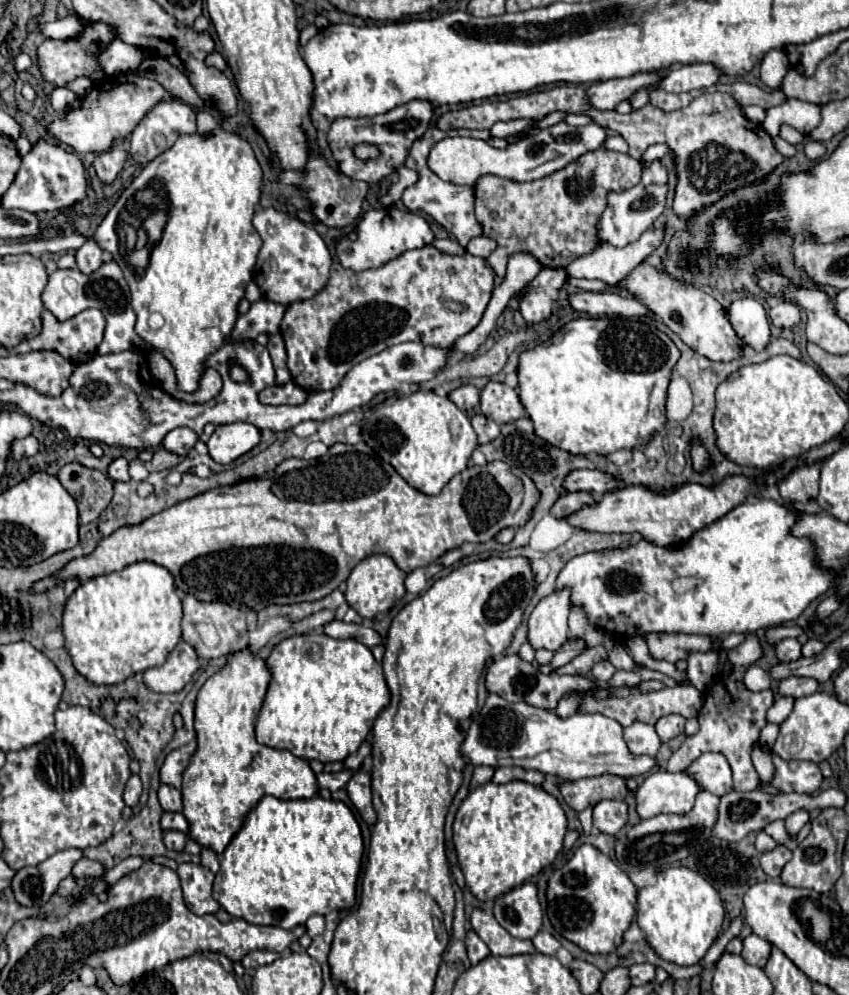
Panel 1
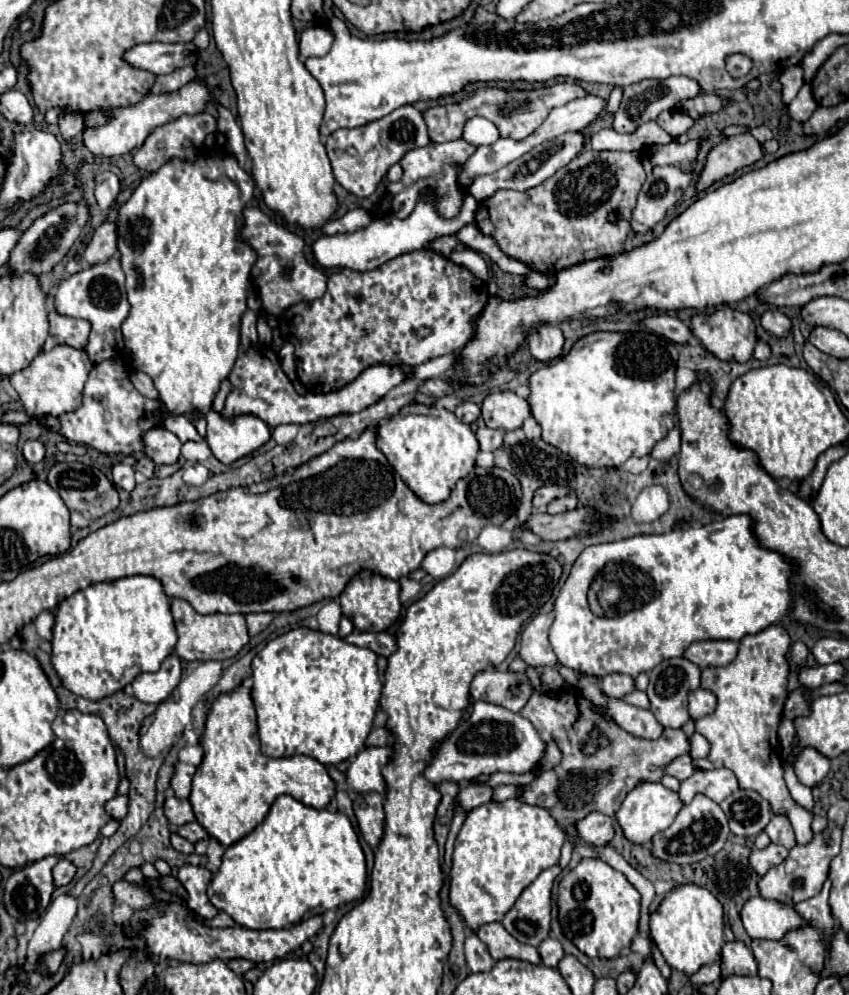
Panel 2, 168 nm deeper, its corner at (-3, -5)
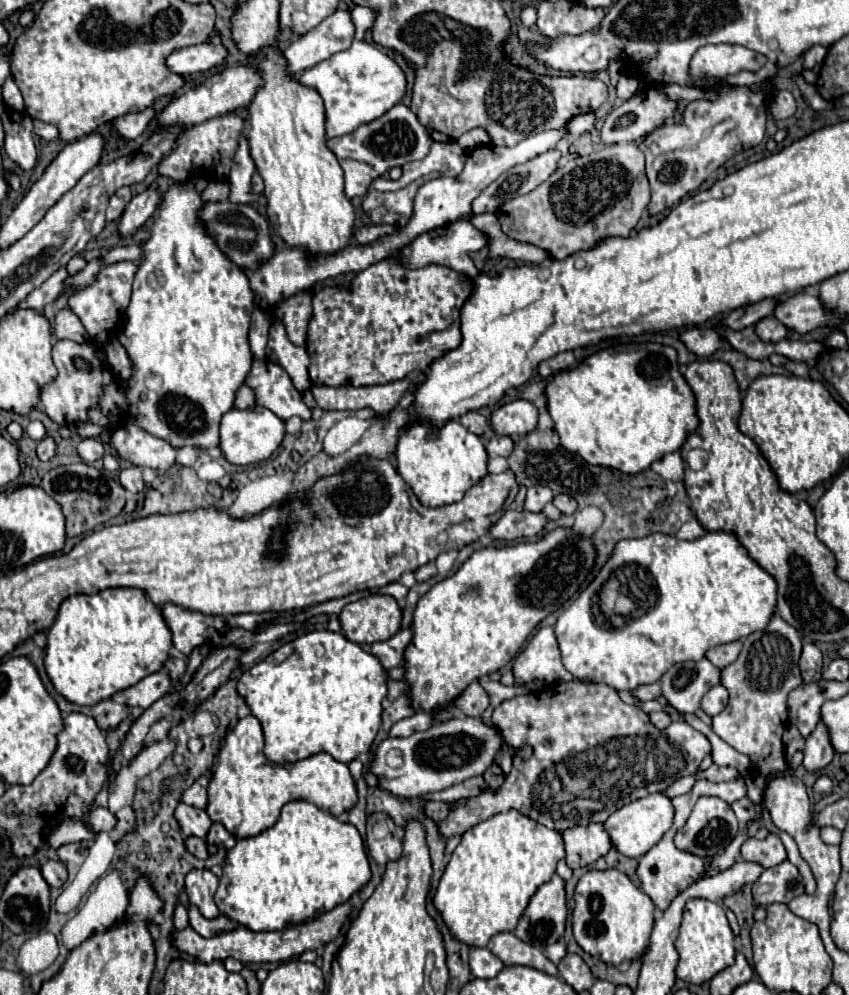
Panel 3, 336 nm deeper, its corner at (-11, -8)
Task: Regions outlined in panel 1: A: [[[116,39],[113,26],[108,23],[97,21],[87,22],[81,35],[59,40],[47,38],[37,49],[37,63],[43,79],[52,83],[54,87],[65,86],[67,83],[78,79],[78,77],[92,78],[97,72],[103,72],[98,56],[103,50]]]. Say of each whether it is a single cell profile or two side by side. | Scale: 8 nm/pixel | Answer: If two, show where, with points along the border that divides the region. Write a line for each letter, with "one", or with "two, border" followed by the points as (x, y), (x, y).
A: one

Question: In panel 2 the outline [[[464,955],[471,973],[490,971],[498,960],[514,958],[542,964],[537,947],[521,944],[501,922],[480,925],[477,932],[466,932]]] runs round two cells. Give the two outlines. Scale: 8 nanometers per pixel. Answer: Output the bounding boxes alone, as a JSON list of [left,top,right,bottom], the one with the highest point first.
[[475,922,542,964],[463,931,496,973]]

